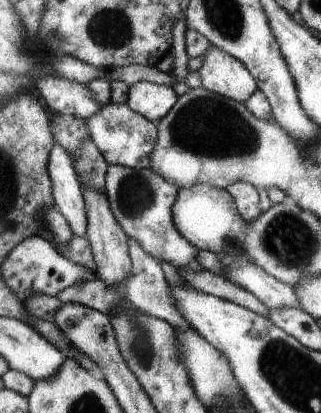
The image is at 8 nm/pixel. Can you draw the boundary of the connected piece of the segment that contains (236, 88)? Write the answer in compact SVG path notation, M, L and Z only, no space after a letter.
M216 45L206 47L196 73L208 93L220 95L242 105L252 97L254 91L258 91L246 67Z

